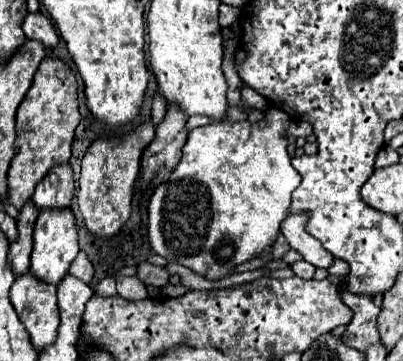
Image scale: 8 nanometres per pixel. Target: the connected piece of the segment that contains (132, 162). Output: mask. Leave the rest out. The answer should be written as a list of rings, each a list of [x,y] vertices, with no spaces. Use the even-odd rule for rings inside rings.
[[[146,122],[122,140],[112,138],[94,140],[86,156],[82,158],[82,172],[78,180],[80,186],[76,198],[88,232],[94,234],[98,240],[114,238],[122,230],[122,226],[130,220],[134,186],[140,172],[140,156],[142,150],[154,140],[154,134],[156,132],[152,122]]]

